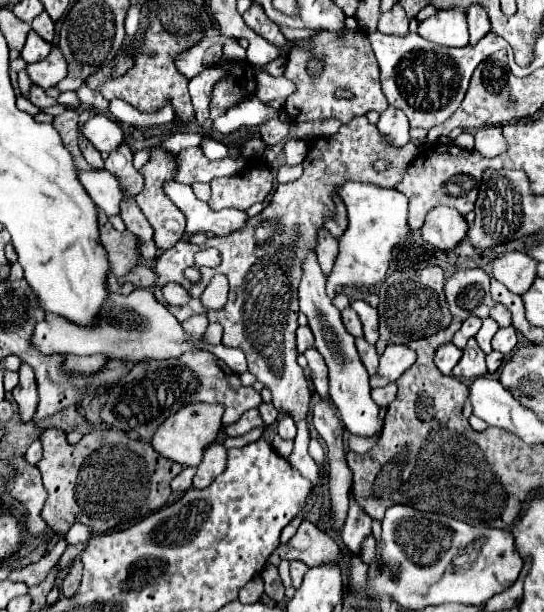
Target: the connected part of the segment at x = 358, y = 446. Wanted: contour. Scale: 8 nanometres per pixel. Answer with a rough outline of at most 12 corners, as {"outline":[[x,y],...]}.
{"outline":[[356,437],[348,439],[352,451],[366,453],[378,437]]}

